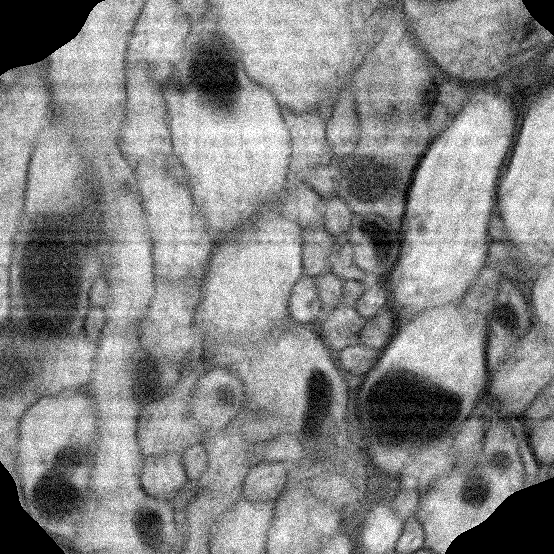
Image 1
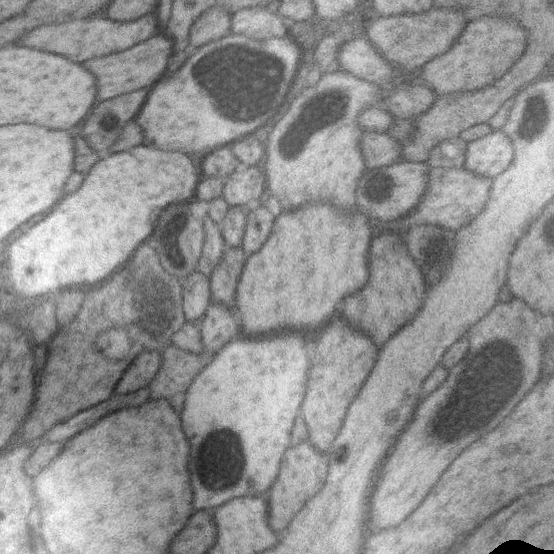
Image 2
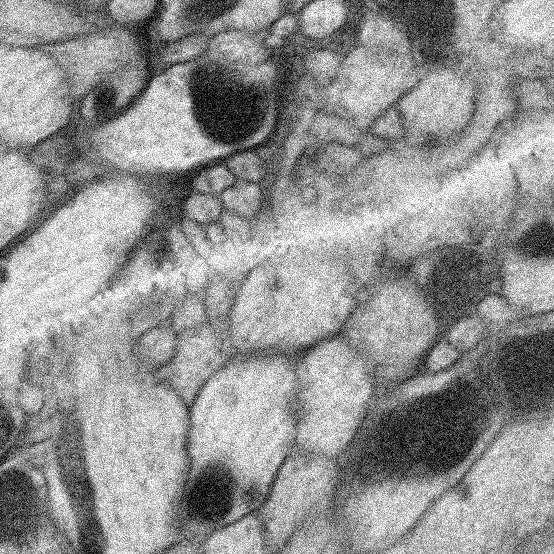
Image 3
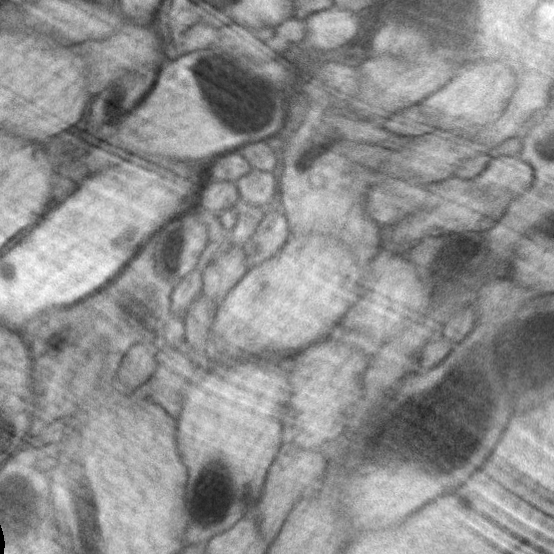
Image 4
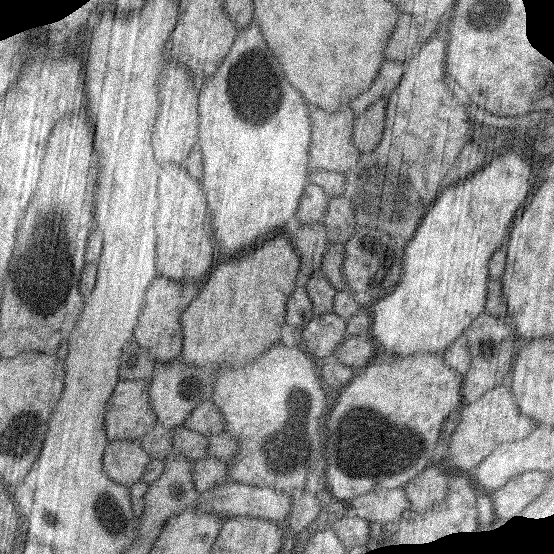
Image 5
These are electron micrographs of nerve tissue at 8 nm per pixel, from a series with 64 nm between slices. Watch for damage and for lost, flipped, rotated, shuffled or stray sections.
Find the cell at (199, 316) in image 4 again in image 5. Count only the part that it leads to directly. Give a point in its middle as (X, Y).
(311, 209)

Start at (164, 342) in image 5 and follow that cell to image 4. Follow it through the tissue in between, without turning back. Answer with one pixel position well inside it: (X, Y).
(392, 302)

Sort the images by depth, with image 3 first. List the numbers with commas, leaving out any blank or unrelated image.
3, 4, 1, 2, 5

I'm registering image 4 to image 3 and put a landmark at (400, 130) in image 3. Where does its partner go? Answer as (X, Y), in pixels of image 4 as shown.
(419, 128)

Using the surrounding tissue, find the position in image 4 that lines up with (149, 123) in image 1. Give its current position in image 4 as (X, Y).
(289, 471)

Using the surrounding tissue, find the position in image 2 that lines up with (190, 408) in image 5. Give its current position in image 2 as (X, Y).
(399, 169)

